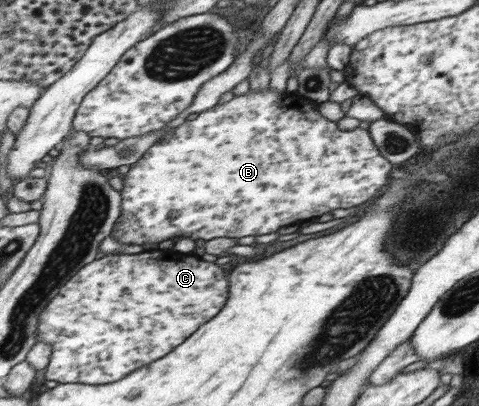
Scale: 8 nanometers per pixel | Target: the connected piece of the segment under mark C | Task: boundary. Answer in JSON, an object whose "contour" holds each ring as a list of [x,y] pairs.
{"contour":[[[173,248],[141,254],[109,254],[93,260],[77,271],[57,296],[41,311],[36,342],[51,344],[46,380],[61,384],[109,384],[124,379],[141,366],[147,366],[191,338],[196,330],[211,320],[227,300],[225,270],[213,262],[203,262],[191,254],[179,254]]]}

